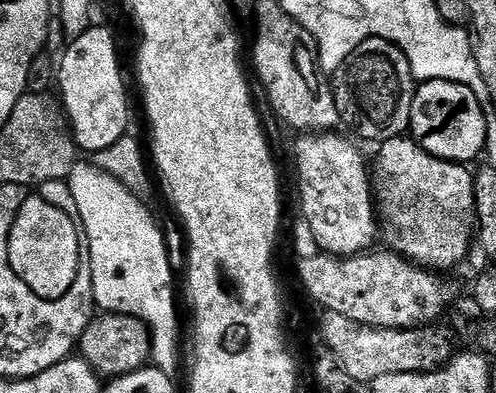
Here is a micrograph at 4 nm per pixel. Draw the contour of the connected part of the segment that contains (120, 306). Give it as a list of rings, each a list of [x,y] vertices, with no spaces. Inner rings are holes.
[[[91,161],[76,162],[75,168],[67,176],[67,188],[73,193],[73,202],[77,205],[77,213],[81,213],[81,225],[85,225],[85,233],[89,241],[89,253],[91,254],[91,276],[93,277],[93,297],[95,306],[100,312],[113,315],[132,315],[146,323],[147,328],[151,330],[151,363],[163,371],[166,375],[174,376],[175,370],[179,367],[179,311],[175,308],[175,291],[171,288],[171,259],[167,256],[167,243],[163,240],[163,231],[155,224],[155,219],[151,216],[151,211],[142,203],[140,196],[131,191],[115,176],[97,168]]]

